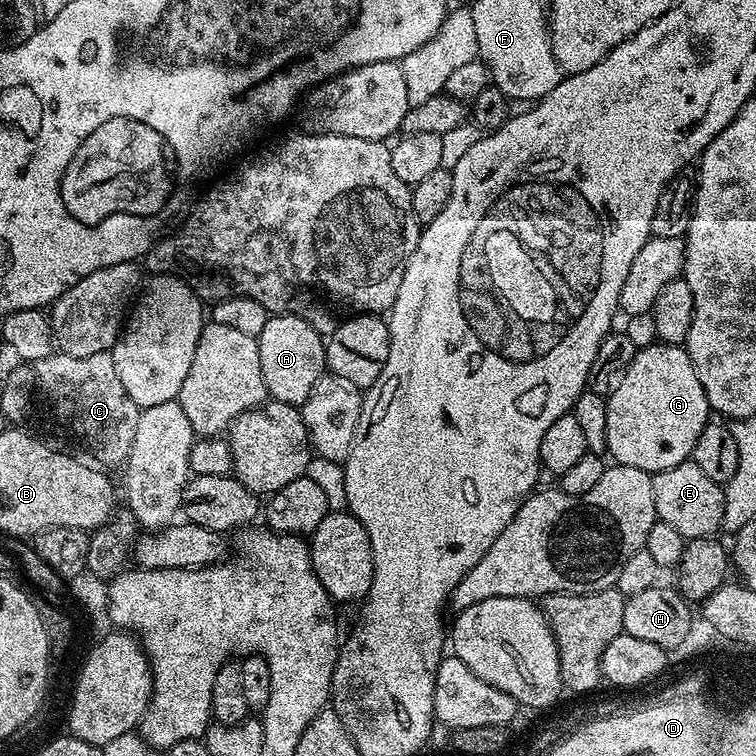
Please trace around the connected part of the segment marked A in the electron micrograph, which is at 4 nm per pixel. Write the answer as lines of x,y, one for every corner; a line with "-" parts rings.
269,315
258,342
258,362
262,362
262,378
269,397
278,402
302,406
314,390
314,382
326,372
325,337
310,322
297,316

